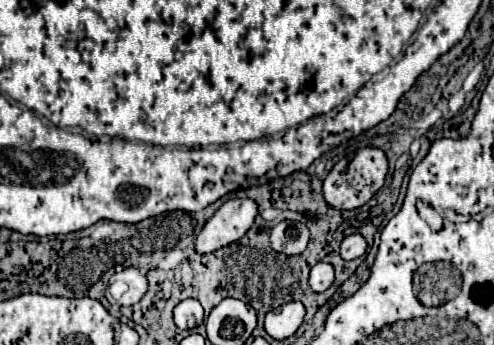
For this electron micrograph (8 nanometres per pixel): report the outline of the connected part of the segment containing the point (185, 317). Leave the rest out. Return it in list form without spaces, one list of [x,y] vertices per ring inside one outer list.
[[[186,299],[176,305],[174,309],[174,323],[178,329],[194,329],[202,325],[204,321],[204,309],[196,299]]]

